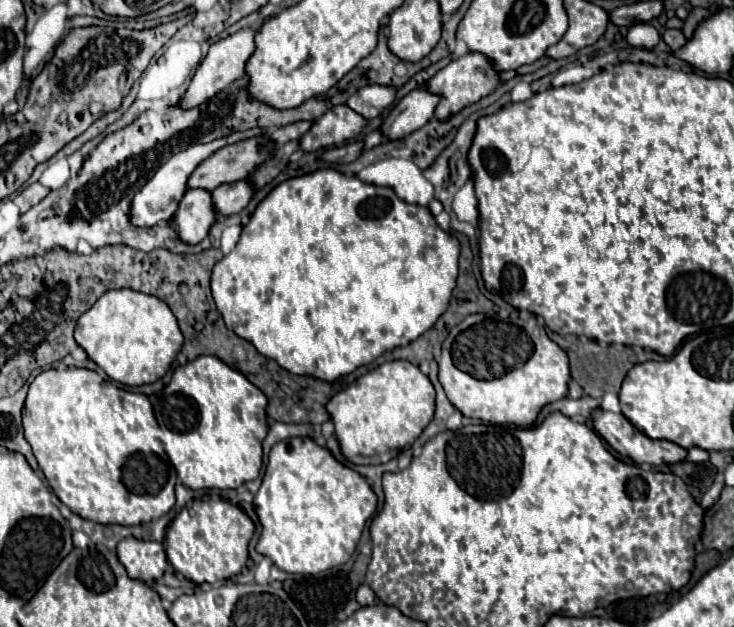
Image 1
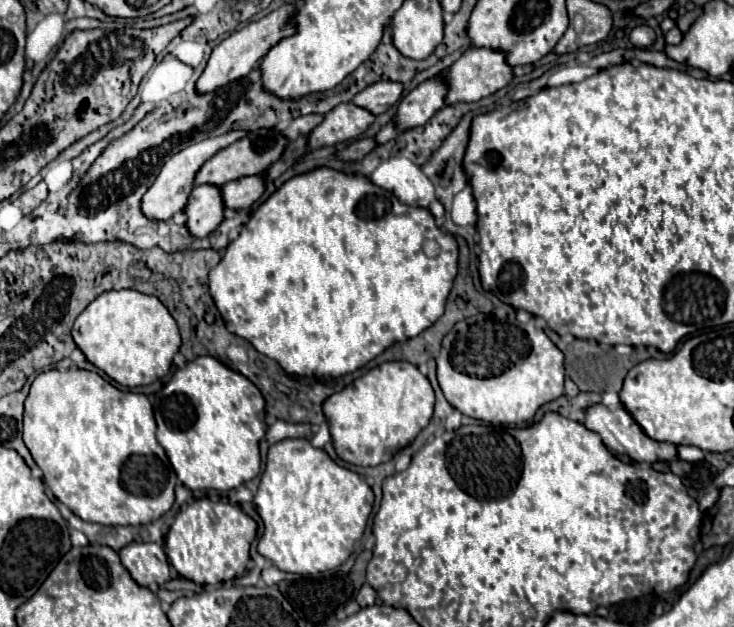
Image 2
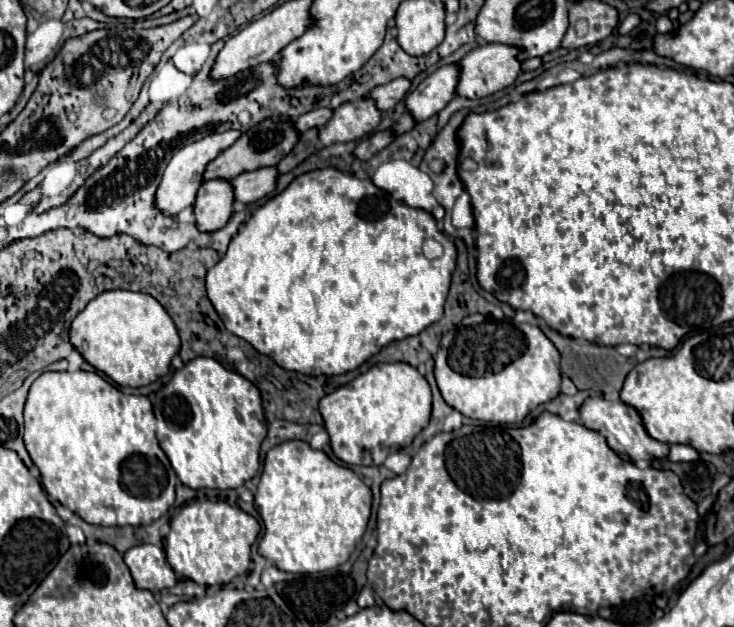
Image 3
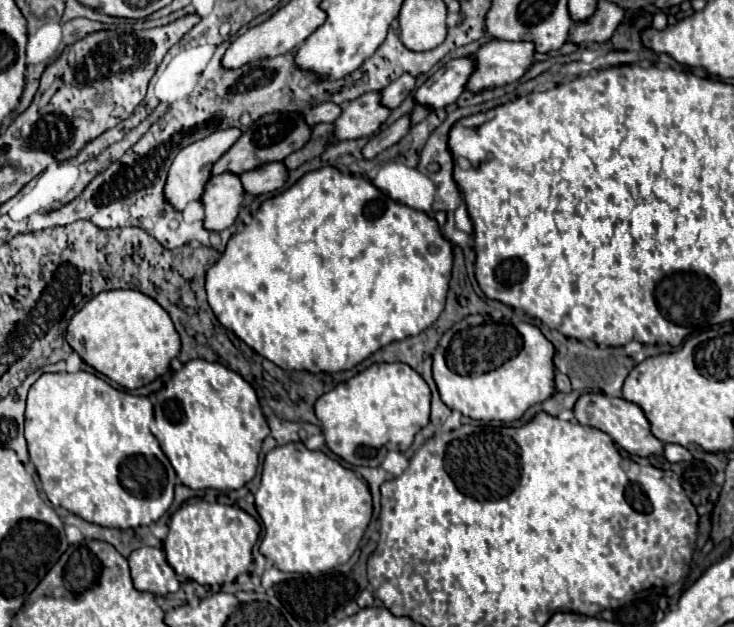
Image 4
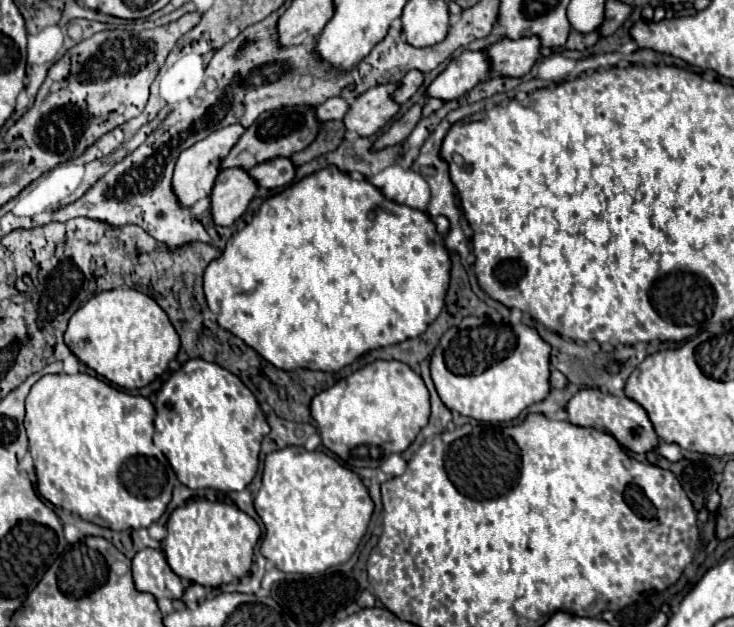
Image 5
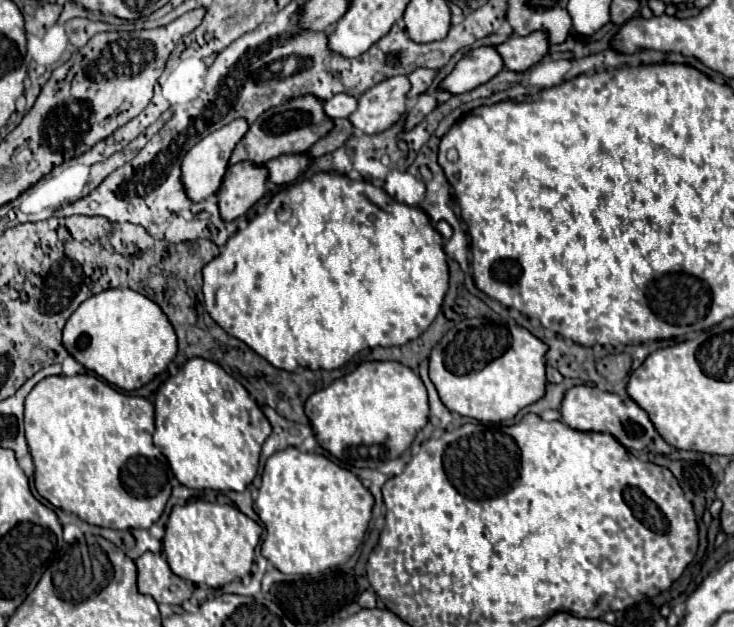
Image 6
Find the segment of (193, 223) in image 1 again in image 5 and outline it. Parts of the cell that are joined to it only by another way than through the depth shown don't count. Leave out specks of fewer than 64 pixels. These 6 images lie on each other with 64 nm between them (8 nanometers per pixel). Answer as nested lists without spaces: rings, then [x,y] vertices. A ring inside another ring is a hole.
[[[228,168],[216,176],[210,192],[210,212],[216,226],[230,226],[248,208],[258,192],[256,182],[242,168]]]

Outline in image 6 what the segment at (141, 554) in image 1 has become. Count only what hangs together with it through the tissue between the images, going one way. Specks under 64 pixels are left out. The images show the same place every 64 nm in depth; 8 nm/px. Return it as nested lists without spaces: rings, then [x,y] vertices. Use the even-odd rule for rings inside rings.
[[[144,552],[134,564],[138,570],[138,590],[142,594],[150,594],[156,602],[168,604],[184,604],[184,600],[191,597],[185,581],[172,574],[162,554]]]

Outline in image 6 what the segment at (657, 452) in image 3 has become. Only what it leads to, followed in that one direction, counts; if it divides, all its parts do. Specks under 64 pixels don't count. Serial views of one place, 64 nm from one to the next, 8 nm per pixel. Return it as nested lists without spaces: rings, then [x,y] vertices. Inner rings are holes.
[[[574,386],[566,392],[562,402],[562,422],[566,422],[574,430],[592,430],[592,432],[608,432],[612,434],[624,448],[642,450],[646,448],[654,436],[656,428],[652,426],[648,414],[628,396],[616,396],[612,392],[602,392],[594,386]]]

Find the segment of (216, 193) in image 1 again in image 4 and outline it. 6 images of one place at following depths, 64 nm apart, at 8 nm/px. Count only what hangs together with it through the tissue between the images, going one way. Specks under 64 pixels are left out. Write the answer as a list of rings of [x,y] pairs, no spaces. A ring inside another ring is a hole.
[[[272,162],[260,168],[242,172],[240,182],[244,184],[246,196],[260,196],[260,194],[268,194],[282,188],[286,182],[286,176],[288,176],[286,166],[282,162]]]

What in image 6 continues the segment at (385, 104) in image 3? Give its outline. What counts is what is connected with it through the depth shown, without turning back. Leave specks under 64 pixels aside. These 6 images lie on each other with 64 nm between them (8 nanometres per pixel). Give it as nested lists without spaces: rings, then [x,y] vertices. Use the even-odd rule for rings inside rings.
[[[416,68],[414,72],[410,72],[408,74],[408,80],[410,80],[408,98],[420,96],[432,84],[432,78],[434,76],[436,76],[436,70],[428,70],[428,68]]]

